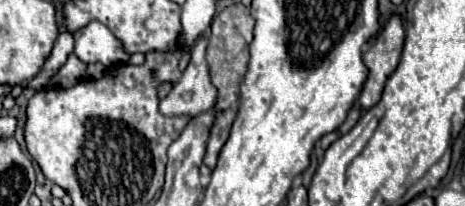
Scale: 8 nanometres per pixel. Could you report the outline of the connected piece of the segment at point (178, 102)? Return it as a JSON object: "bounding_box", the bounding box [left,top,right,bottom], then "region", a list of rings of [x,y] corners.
{"bounding_box":[159,38,217,116],"region":[[[199,38],[191,48],[191,62],[181,74],[179,82],[159,102],[159,110],[165,116],[197,116],[209,110],[215,102],[217,90],[209,80],[209,68],[205,62],[207,40]]]}

